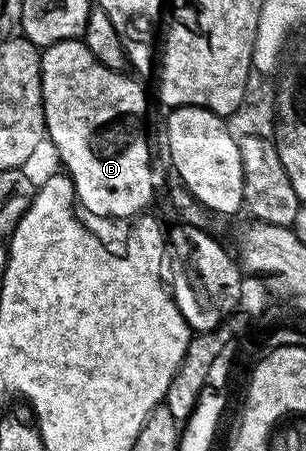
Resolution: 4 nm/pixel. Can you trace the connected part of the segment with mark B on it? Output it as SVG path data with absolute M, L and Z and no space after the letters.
M76 38L45 47L41 55L42 107L48 142L54 145L62 161L61 169L72 180L74 197L86 202L90 210L96 211L96 216L130 218L149 211L167 185L168 166L164 161L164 142L159 127L158 130L154 127L154 110L145 88L126 72L105 66L101 58L92 56L86 45Z

